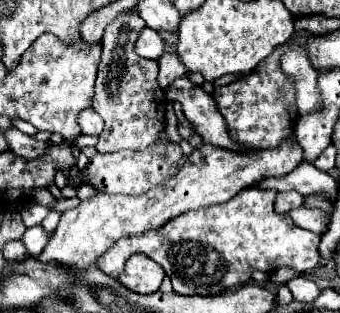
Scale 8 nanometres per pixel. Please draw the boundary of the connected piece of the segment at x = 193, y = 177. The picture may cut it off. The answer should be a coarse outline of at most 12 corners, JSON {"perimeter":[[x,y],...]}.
{"perimeter":[[203,145],[143,195],[95,197],[61,215],[39,259],[95,265],[117,239],[225,203],[303,161]]}

